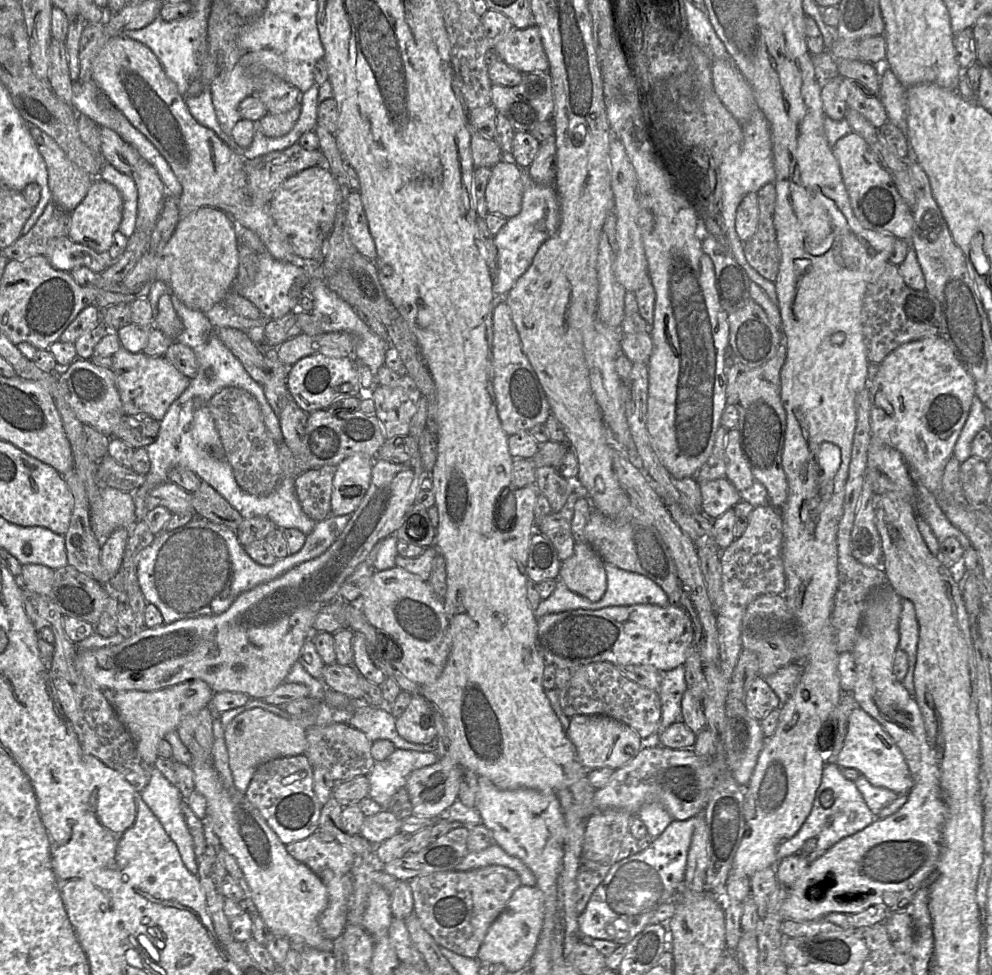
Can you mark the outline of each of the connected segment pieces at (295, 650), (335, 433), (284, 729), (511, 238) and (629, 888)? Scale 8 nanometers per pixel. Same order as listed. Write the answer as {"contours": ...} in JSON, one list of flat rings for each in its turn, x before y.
{"contours":[[[414,456,404,464,375,459,370,486,361,504,343,532,323,554,293,567,272,581,243,592,220,615,146,627,118,645,78,650,76,668,90,684,102,690,156,691,199,679,206,682,214,694,241,692,251,699,264,699,286,681,292,666,299,660,304,643,313,637,313,622,319,611,338,598,341,585,359,564,368,559,373,547,401,526,407,512,416,504,420,484,428,475,422,466,421,456]],[[233,386,217,392,209,402,209,410,236,482,245,492,259,497,268,496,283,478,297,478,305,471,323,466,337,467,344,459,357,453,366,454,374,459,387,440,376,415,368,415,361,410,342,411,327,408,309,413,299,451,292,451,285,442,277,442,271,437,255,397,248,391]],[[253,708,237,715,225,728,224,735,234,786,240,793,246,793,261,764,275,758,305,754,307,748,306,728,263,708]],[[521,169,523,197,520,212,506,220,505,225,494,236,497,249,497,269,493,278,493,292,497,299,503,299,516,281,531,265,540,246,552,237,560,222,560,205,553,185,540,185,529,176,527,169]],[[657,802,644,805,636,816,644,822,648,834,654,840,647,849,611,866,579,916,582,936,606,939,618,946,625,946,650,923,657,908,672,901,684,886,687,857,698,816,673,820]]]}

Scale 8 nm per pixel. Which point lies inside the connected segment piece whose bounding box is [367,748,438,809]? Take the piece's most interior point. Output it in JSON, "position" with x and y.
{"position":[386,777]}

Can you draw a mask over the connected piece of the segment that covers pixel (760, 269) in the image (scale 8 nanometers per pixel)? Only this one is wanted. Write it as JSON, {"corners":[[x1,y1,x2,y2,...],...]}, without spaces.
{"corners":[[768,183,758,192,758,222,753,236,743,243,748,263,764,278,774,283,779,268,779,248,773,215,776,202,774,183]]}

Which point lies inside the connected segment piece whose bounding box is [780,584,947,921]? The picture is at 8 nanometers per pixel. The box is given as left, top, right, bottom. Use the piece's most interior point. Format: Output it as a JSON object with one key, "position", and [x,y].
{"position":[885,863]}

